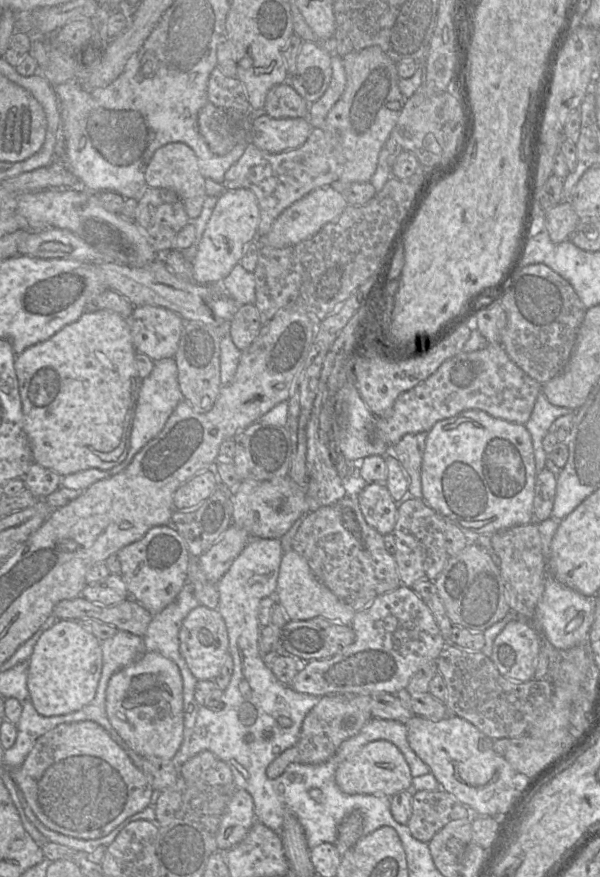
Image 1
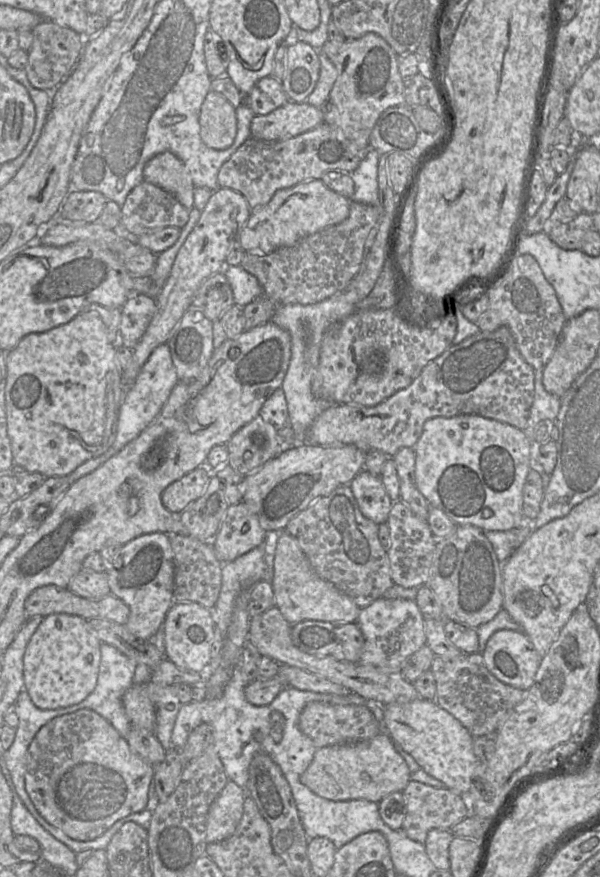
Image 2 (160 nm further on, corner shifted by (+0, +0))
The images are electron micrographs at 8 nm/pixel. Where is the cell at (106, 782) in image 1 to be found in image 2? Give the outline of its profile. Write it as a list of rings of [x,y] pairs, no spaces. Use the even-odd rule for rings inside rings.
[[[86,708],[58,716],[42,726],[26,754],[25,788],[36,810],[76,841],[94,840],[121,818],[150,808],[148,791],[153,776],[154,765],[139,757],[106,719]]]

